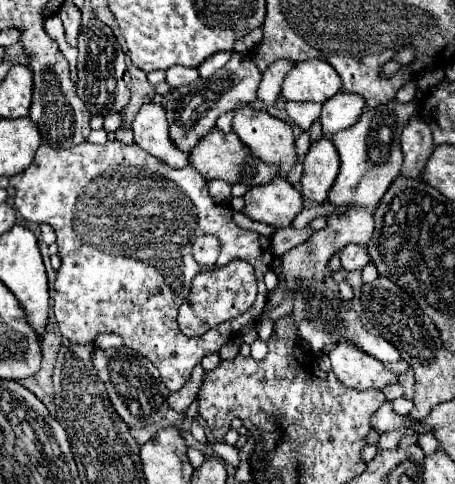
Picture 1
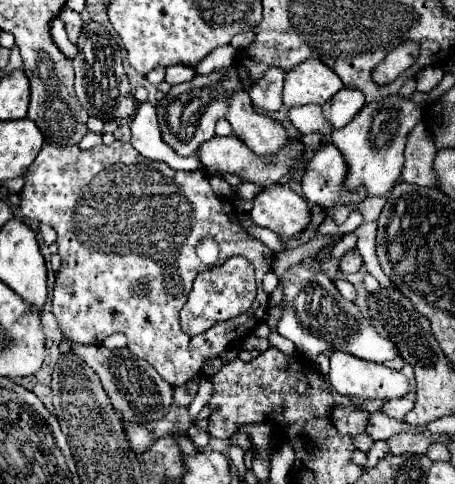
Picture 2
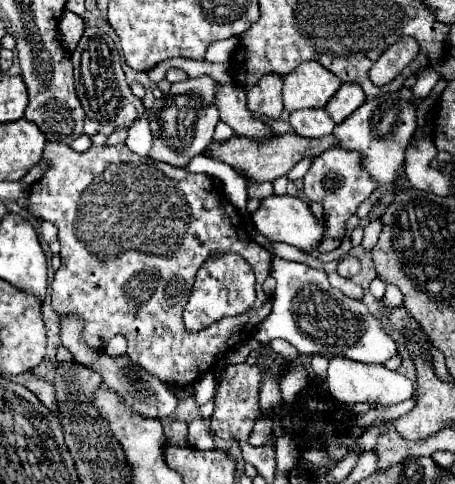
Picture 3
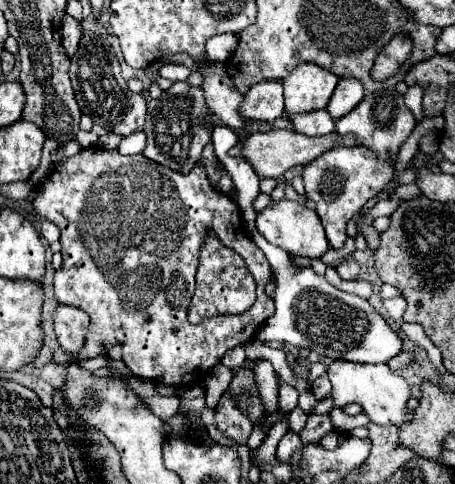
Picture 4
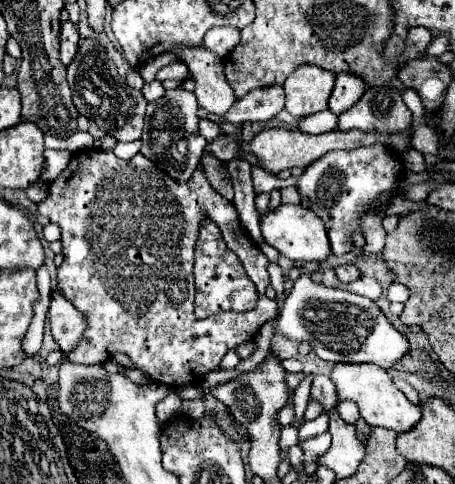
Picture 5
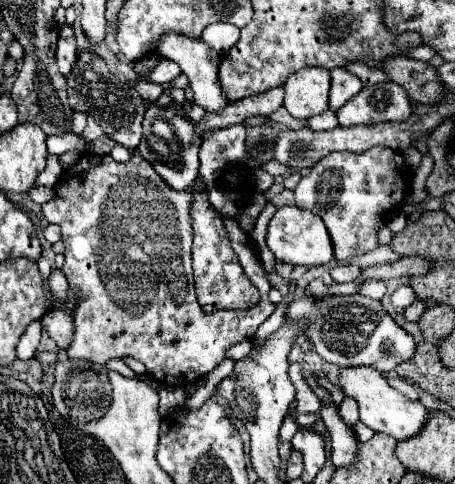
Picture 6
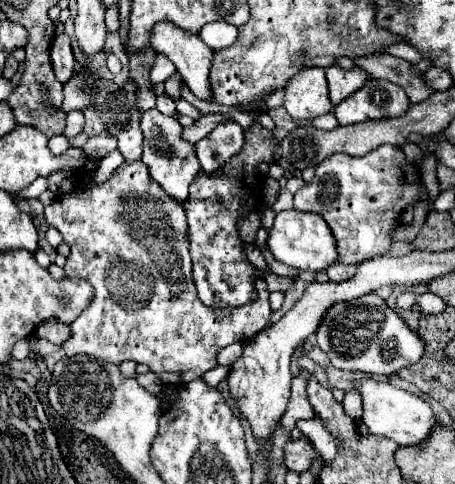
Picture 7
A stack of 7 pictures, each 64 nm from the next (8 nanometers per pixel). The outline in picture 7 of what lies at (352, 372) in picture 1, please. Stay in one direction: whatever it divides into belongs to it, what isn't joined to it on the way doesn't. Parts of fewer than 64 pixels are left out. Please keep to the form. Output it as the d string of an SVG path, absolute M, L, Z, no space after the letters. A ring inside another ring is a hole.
M372 378L358 380L356 388L364 400L364 416L362 422L368 426L370 434L380 434L394 440L398 446L418 446L428 440L438 420L426 400L420 396L400 390L388 382L378 382Z

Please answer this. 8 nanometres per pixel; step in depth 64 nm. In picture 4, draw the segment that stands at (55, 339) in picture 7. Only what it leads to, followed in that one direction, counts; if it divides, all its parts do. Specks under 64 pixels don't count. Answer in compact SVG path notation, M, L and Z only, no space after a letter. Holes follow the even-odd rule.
M58 304L54 310L54 332L60 346L66 352L76 354L84 346L86 314L76 306Z

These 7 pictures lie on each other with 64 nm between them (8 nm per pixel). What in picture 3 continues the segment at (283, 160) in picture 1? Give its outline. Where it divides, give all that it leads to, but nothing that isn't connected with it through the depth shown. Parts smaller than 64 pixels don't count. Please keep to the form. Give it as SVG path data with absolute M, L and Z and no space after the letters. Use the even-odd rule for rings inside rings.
M218 84L214 92L214 102L220 112L220 120L226 122L236 134L264 140L264 136L272 136L270 128L254 118L246 108L246 92L236 84Z

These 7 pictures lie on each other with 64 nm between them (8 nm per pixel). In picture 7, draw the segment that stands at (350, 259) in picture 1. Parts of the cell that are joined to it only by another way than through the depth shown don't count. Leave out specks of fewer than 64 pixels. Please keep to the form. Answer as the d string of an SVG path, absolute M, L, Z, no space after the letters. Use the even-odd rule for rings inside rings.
M340 262L332 264L332 268L326 270L330 282L344 282L344 280L350 280L350 278L354 276L354 272L356 272L356 266L348 266L348 264L340 264Z

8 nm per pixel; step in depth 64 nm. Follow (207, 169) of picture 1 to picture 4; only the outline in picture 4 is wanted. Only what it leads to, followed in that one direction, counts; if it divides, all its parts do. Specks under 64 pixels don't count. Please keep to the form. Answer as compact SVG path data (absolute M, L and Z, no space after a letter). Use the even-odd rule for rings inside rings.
M268 130L268 132L258 132L252 134L244 140L244 158L252 164L254 172L258 176L268 176L268 178L280 178L286 170L294 168L294 166L306 166L312 160L316 160L320 154L338 148L338 146L358 146L358 140L354 134L346 134L346 136L338 136L336 132L326 134L326 136L304 136L298 134L294 130Z

